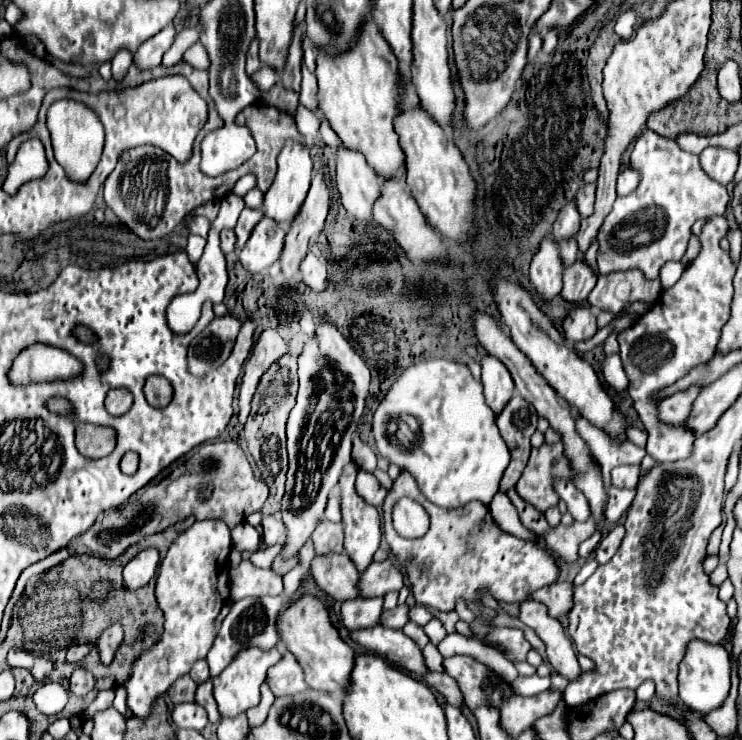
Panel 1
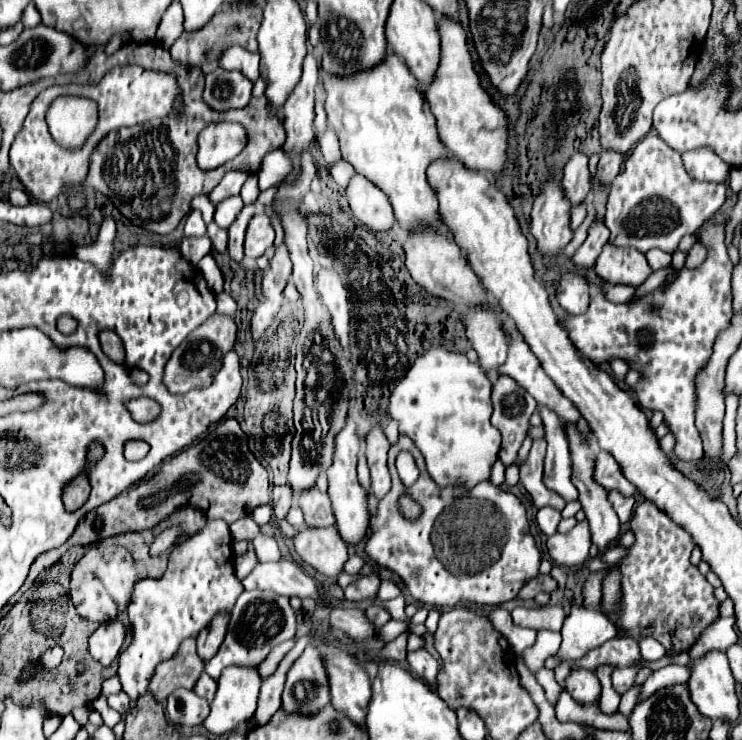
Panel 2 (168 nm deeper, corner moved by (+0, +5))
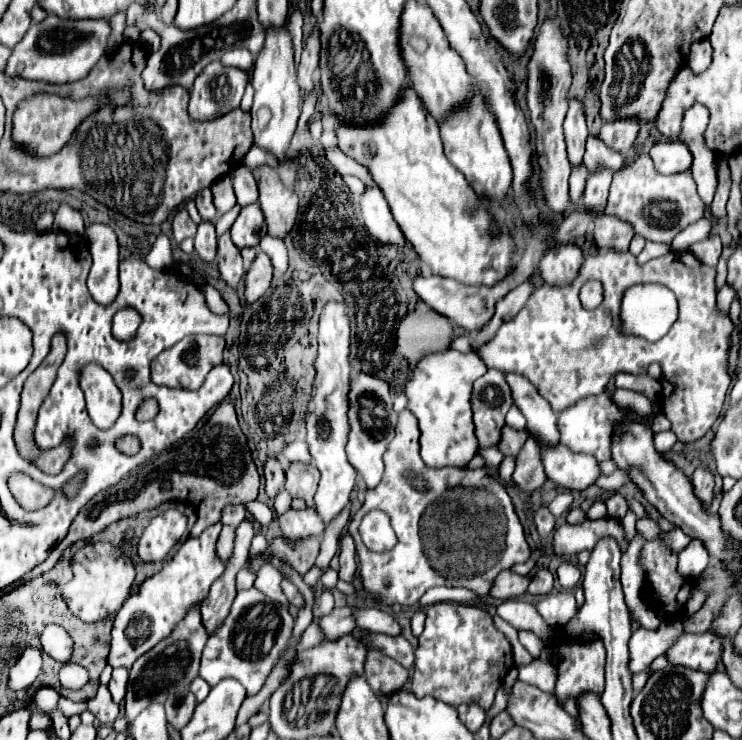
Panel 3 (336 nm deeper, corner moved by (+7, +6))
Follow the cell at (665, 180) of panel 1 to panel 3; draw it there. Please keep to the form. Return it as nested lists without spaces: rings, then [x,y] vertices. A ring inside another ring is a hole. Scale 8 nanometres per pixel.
[[[642,152],[630,166],[624,166],[614,174],[606,214],[632,224],[634,234],[642,236],[644,240],[670,244],[678,232],[704,216],[704,208],[706,206],[696,192],[692,172],[664,176],[654,168],[652,158]]]

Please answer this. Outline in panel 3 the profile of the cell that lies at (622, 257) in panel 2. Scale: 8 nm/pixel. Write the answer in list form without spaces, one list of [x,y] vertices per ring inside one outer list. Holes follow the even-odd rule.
[[[608,216],[594,220],[594,246],[596,248],[628,252],[632,238],[634,234],[628,222],[620,222],[618,218],[608,218]]]

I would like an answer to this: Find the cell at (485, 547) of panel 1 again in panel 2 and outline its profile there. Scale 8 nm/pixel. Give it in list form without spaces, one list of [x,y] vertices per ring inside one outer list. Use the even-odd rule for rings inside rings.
[[[399,433],[399,441],[389,449],[389,471],[393,487],[379,501],[377,511],[371,513],[365,553],[375,565],[397,573],[415,601],[439,607],[453,607],[461,601],[501,605],[515,599],[523,583],[539,573],[541,553],[529,533],[525,507],[511,491],[497,487],[491,481],[477,483],[471,489],[437,487],[427,475],[423,455],[403,433]],[[403,449],[413,453],[421,471],[411,487],[401,483],[395,469],[395,457]],[[401,495],[409,495],[421,507],[421,517],[403,517],[401,507],[391,501],[391,497]],[[457,497],[479,497],[487,501],[487,507],[457,507]]]

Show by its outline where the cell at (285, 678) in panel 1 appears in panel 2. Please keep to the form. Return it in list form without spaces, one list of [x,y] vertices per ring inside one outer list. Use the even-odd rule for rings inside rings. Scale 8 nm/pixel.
[[[309,645],[287,673],[287,683],[283,691],[283,709],[287,713],[299,711],[301,715],[309,715],[323,709],[329,703],[329,699],[331,695],[327,671],[323,667],[321,653],[317,647]],[[297,687],[305,689],[303,693],[299,693],[299,699],[295,695]]]

